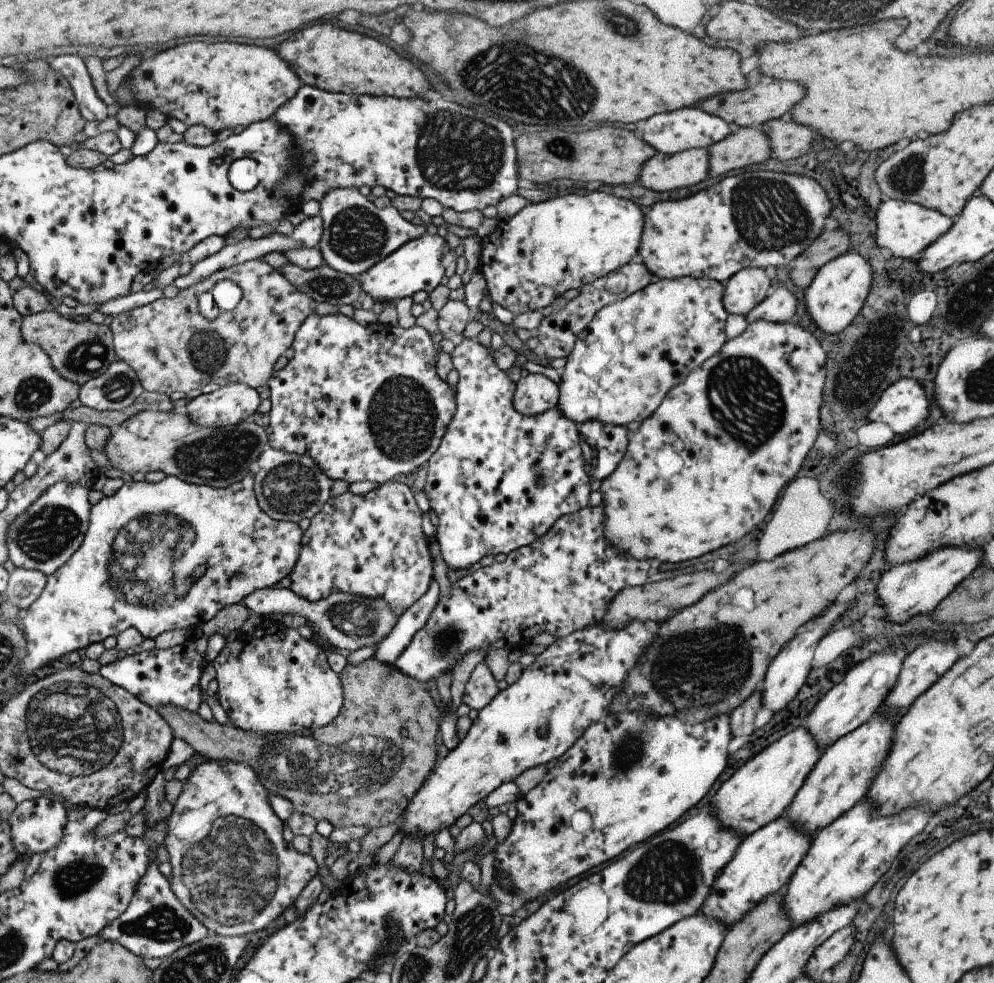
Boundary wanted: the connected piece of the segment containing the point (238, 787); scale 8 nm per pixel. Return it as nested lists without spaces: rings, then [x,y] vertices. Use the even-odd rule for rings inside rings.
[[[208,759],[185,778],[174,811],[167,818],[164,846],[172,868],[172,892],[209,931],[225,937],[259,934],[292,906],[319,871],[310,853],[298,852],[292,842],[282,837],[286,823],[276,816],[269,794],[250,764]]]

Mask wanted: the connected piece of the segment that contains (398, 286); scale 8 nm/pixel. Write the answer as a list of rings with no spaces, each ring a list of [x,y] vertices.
[[[426,233],[403,244],[384,260],[379,260],[366,272],[357,277],[361,289],[370,294],[374,301],[396,302],[404,297],[412,297],[416,292],[431,293],[444,279],[445,268],[442,265],[442,255],[450,250],[444,237]]]

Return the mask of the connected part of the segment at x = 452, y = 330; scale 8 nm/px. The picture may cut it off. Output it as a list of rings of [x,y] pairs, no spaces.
[[[448,299],[438,313],[438,328],[444,338],[458,341],[470,320],[469,306],[462,301]]]

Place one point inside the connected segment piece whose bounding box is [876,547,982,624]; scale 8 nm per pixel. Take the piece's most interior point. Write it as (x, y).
(907, 590)

